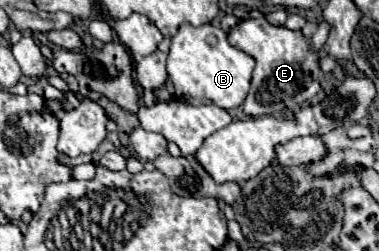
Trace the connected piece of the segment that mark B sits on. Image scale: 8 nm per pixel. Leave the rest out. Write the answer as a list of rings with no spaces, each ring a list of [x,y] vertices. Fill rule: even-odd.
[[[184,23],[170,41],[168,53],[168,75],[174,85],[174,93],[184,103],[194,105],[216,105],[222,109],[240,107],[250,89],[250,77],[254,59],[244,51],[232,47],[226,33],[214,25],[192,27]],[[208,35],[216,35],[216,43],[208,43]]]

